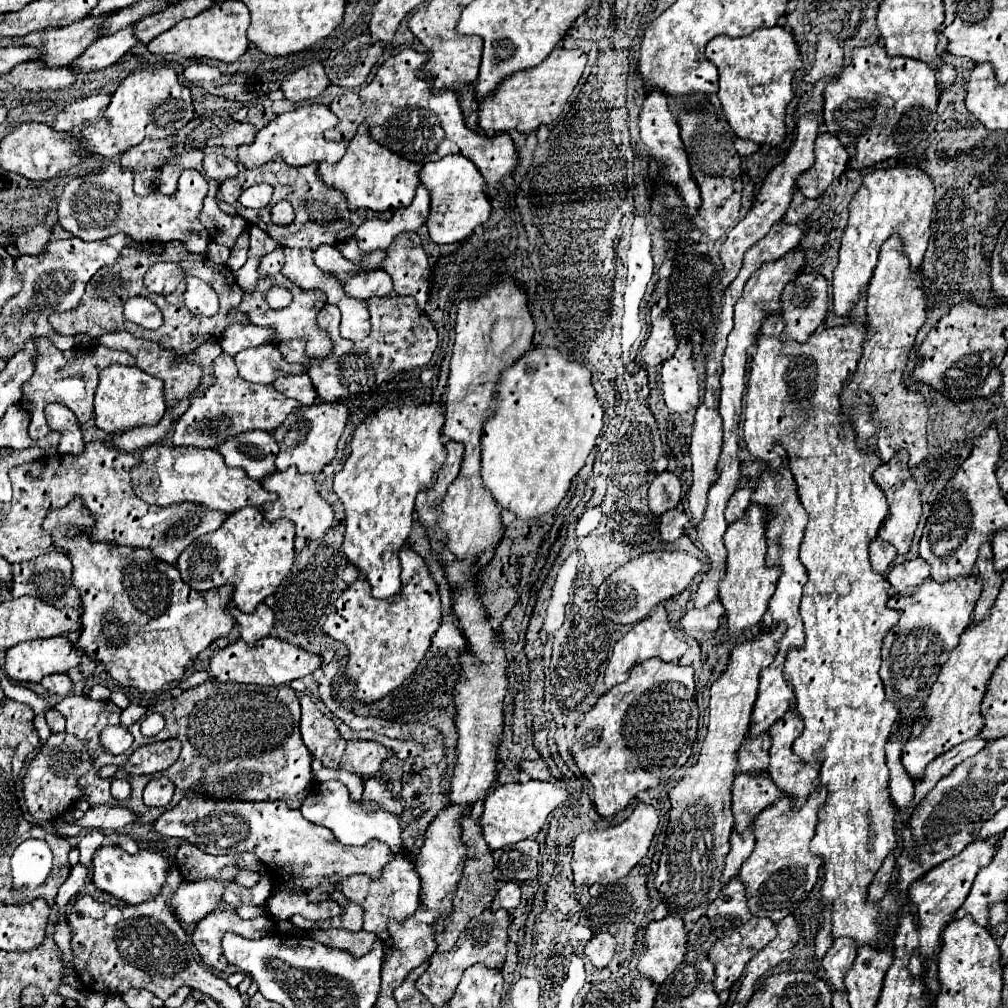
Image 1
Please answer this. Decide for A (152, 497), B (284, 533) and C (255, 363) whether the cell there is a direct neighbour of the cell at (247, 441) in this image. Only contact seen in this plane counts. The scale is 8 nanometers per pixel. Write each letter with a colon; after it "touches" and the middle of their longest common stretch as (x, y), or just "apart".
A: touches (236, 466)
B: apart
C: apart

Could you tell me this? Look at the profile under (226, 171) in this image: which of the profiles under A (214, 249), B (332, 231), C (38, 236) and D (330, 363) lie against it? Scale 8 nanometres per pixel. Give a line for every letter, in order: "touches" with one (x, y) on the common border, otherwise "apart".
A: apart
B: touches (232, 177)
C: apart
D: apart

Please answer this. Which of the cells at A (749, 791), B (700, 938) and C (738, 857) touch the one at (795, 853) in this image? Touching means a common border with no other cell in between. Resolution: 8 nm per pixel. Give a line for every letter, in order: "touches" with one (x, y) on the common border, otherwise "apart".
A: touches (767, 806)
B: touches (748, 905)
C: touches (750, 853)

